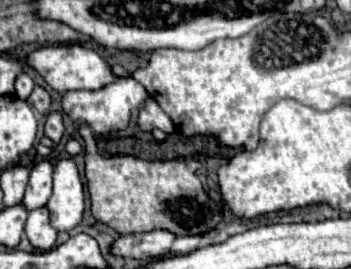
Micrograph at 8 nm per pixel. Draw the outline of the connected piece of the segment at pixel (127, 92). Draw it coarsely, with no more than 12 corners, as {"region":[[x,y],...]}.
{"region":[[131,76],[63,94],[63,110],[99,136],[129,126],[149,94]]}

